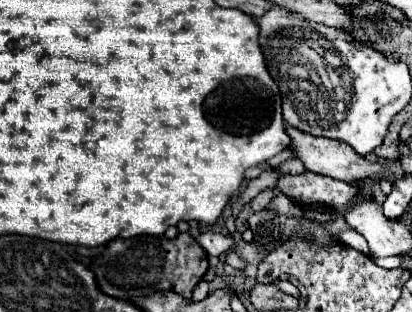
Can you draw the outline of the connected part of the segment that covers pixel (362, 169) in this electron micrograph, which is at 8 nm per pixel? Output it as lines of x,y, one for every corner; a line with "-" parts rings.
286,126
288,136
292,138
290,148
294,148
298,152
298,158
304,162
306,170
324,174
324,176
332,176
336,180
344,180
344,182
364,182
364,180
380,180
386,176
388,168
382,160
374,160
370,162
366,156
358,156
348,144
340,144
338,140
330,140
330,138
320,138
320,136
312,136
312,134
304,134
292,126

